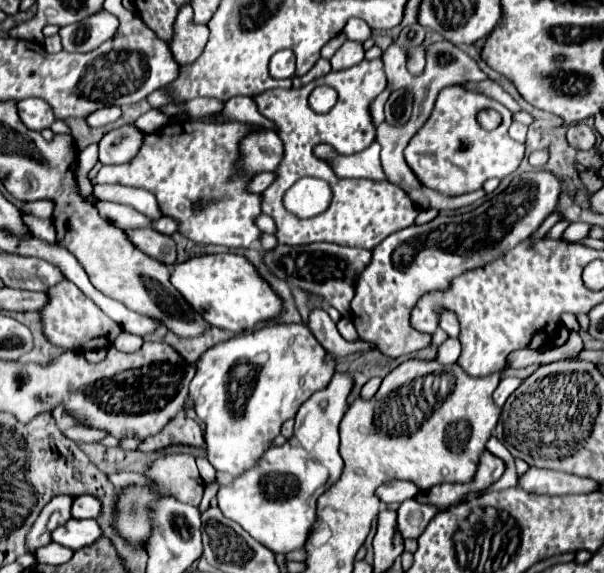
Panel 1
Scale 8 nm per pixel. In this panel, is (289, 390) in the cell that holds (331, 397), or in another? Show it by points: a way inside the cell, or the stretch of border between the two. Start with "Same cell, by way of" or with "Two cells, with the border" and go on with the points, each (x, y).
Two cells, with the border (295, 419), (304, 402), (307, 402), (316, 392), (326, 389), (328, 384), (331, 384), (335, 371)

